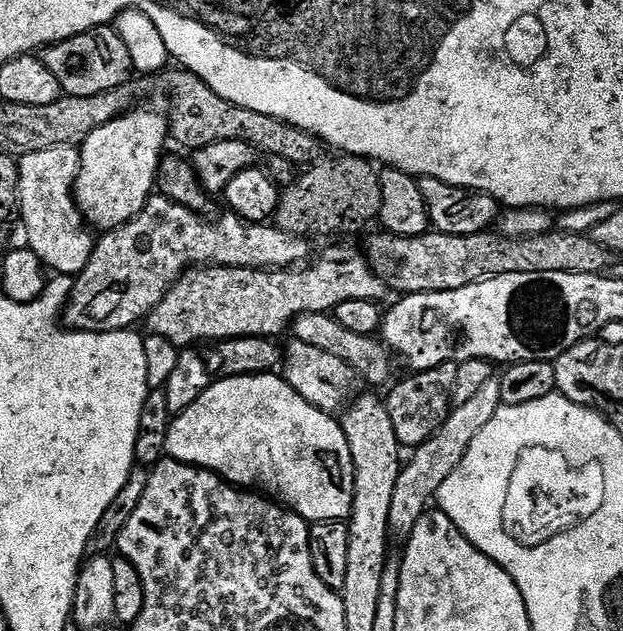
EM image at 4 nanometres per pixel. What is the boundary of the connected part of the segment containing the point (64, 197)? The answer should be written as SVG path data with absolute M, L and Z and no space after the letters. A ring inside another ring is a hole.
M57 145L24 152L19 162L19 211L27 228L29 247L42 258L48 270L59 275L78 275L89 263L95 251L97 237L75 204L75 181L79 178L81 153L73 145Z

